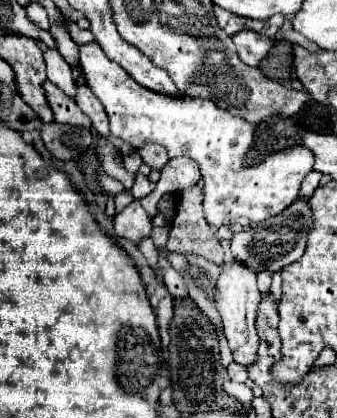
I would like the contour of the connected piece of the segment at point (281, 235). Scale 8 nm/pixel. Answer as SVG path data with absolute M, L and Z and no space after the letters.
M298 197L290 207L286 207L286 211L262 221L254 229L236 233L232 237L232 247L230 247L232 255L238 261L244 261L254 271L260 271L264 267L270 271L278 271L278 269L290 265L292 261L298 261L304 255L312 221L314 221L314 215L310 211L310 201Z

